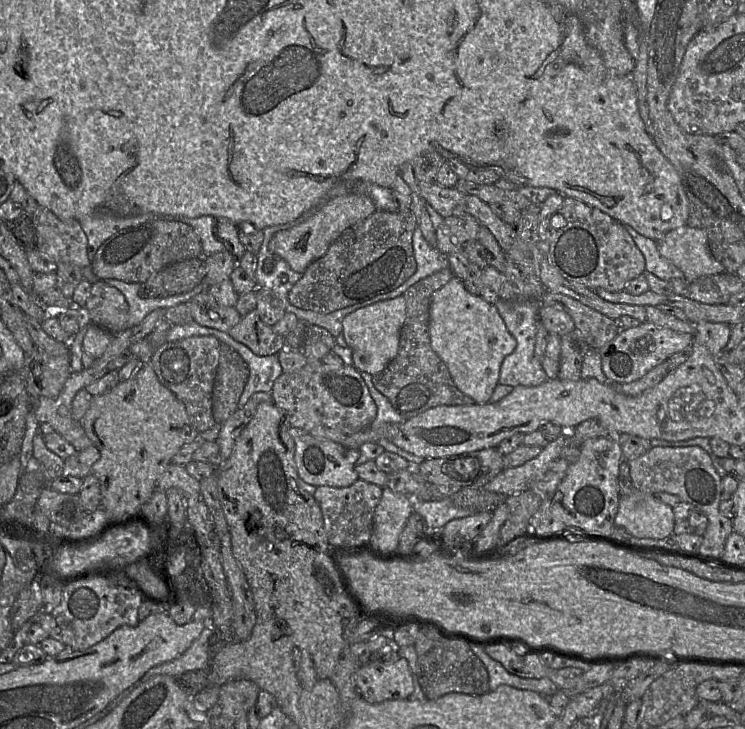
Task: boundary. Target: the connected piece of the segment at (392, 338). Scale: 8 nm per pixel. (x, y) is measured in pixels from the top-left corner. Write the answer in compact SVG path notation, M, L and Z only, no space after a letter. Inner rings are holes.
M403 295L358 309L344 318L343 335L353 353L353 366L359 372L364 371L374 376L396 357L405 319L406 301Z

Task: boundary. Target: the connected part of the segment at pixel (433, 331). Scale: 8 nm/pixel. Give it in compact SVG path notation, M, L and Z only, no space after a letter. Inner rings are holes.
M456 276L432 293L430 341L433 351L447 365L458 389L478 404L489 402L499 384L505 357L517 347L516 339L507 330L496 306L471 294Z

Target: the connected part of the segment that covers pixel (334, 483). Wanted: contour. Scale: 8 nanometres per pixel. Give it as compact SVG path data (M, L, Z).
M290 427L289 434L295 443L295 463L299 477L309 485L329 486L334 488L348 487L358 479L356 461L360 450L344 447L328 439L320 439L296 427Z

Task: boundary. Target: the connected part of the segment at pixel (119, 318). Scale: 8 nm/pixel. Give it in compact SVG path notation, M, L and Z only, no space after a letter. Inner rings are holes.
M102 280L92 284L85 304L91 324L98 325L112 334L127 329L129 307L125 296L117 288Z

